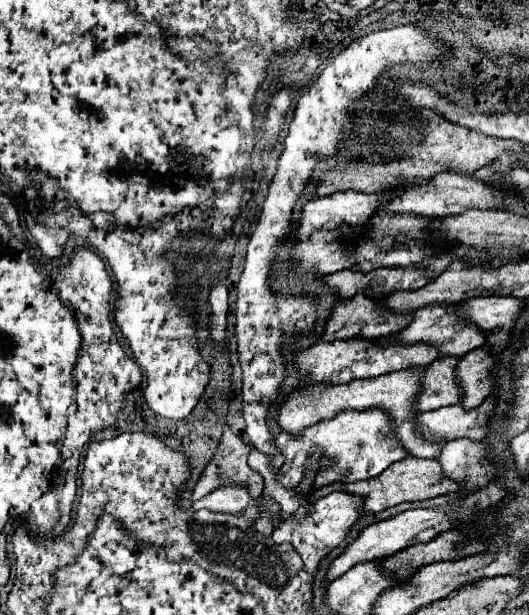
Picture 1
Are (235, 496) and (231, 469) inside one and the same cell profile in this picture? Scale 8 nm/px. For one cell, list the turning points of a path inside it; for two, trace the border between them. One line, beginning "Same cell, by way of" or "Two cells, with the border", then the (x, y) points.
Two cells, with the border (193, 501), (199, 501), (213, 493), (216, 489), (227, 486), (244, 486), (250, 494), (250, 499), (259, 500)

